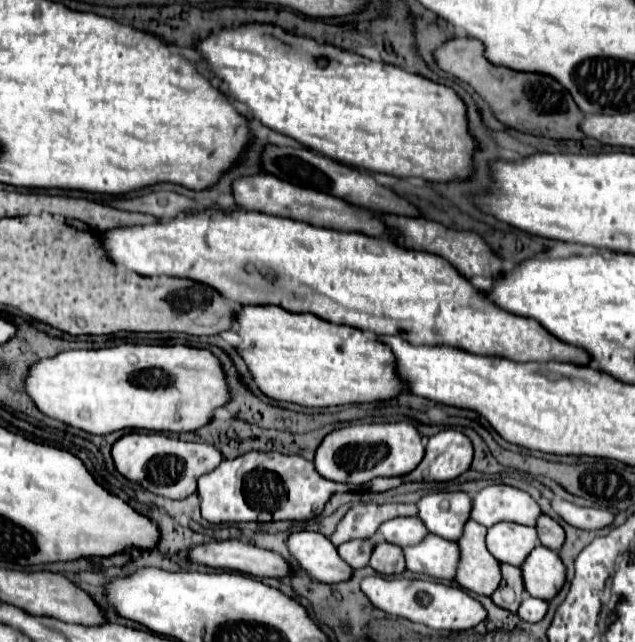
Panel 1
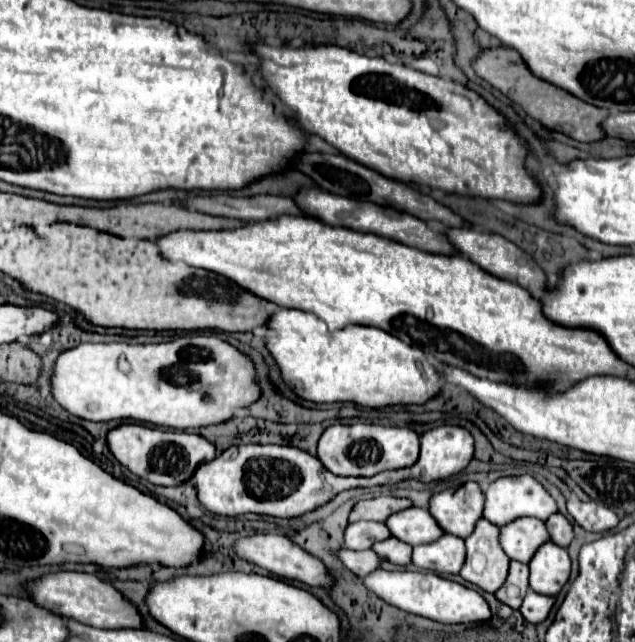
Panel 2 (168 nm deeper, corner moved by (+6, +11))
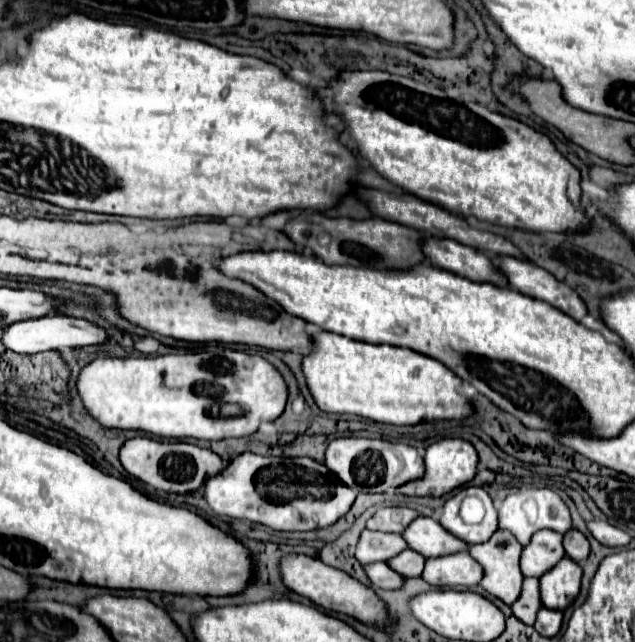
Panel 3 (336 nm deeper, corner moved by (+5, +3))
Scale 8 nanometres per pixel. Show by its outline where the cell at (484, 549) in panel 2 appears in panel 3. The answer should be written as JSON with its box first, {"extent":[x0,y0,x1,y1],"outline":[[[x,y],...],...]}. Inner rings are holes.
{"extent":[468,530,524,606],"outline":[[[496,530],[496,532],[490,536],[490,540],[482,542],[482,544],[474,544],[474,546],[468,548],[468,554],[470,554],[474,560],[478,560],[478,564],[482,564],[482,570],[484,570],[484,576],[482,576],[482,580],[480,580],[480,586],[482,586],[488,594],[500,598],[500,600],[502,600],[504,604],[508,604],[508,606],[518,598],[518,594],[520,594],[520,590],[522,590],[522,578],[524,578],[524,576],[522,576],[520,566],[518,566],[520,552],[522,552],[522,544],[520,544],[508,530]]]}

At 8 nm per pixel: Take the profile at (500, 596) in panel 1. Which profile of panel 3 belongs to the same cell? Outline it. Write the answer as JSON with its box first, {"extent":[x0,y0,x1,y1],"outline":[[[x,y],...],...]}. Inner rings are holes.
{"extent":[510,578,542,624],"outline":[[[524,578],[520,598],[510,606],[514,616],[524,624],[534,624],[536,612],[542,606],[540,592],[538,592],[538,578]]]}

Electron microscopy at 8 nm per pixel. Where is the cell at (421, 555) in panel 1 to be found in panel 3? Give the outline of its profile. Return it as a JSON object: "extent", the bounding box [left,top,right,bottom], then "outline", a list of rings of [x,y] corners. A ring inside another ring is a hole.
{"extent":[422,552,482,586],"outline":[[[468,552],[428,558],[422,578],[432,586],[476,586],[482,578],[482,566]]]}

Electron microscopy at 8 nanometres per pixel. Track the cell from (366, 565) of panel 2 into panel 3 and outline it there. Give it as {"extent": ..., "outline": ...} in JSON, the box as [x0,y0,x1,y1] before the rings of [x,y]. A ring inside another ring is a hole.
{"extent":[364,562,402,590],"outline":[[[374,562],[374,564],[366,564],[364,572],[368,576],[368,580],[376,586],[376,588],[384,588],[384,590],[394,590],[402,586],[402,576],[398,576],[398,572],[394,572],[386,562]]]}

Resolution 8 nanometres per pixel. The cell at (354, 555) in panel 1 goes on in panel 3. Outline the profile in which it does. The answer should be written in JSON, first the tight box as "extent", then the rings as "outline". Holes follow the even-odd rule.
{"extent":[356,530,408,564],"outline":[[[364,530],[356,544],[356,560],[360,564],[386,562],[406,548],[408,548],[408,544],[404,542],[404,538],[400,534]]]}

